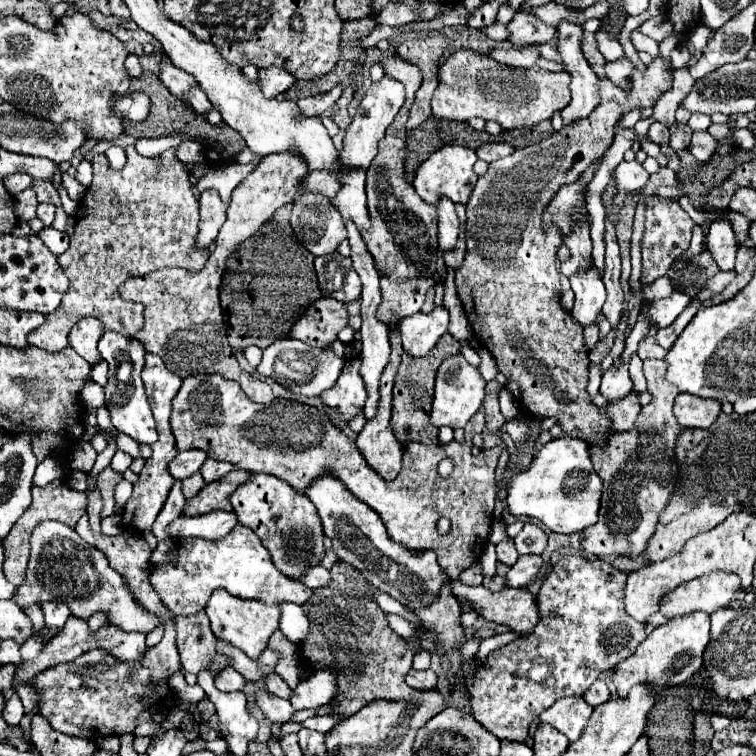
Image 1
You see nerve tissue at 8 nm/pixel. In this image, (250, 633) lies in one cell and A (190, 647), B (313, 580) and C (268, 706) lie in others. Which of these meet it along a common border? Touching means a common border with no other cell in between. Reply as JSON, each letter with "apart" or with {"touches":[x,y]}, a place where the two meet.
{"A":{"touches":[210,625]},"B":"apart","C":"apart"}

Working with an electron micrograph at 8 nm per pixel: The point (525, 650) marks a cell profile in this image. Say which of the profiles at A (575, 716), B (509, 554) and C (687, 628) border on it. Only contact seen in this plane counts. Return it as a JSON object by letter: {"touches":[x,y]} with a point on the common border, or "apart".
{"A":{"touches":[557,700]},"B":"apart","C":{"touches":[632,653]}}

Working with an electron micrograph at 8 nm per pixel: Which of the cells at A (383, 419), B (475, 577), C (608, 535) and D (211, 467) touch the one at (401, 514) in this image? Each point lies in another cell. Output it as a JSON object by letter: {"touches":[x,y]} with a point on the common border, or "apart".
{"A":{"touches":[374,469]},"B":{"touches":[466,567]},"C":"apart","D":{"touches":[222,460]}}

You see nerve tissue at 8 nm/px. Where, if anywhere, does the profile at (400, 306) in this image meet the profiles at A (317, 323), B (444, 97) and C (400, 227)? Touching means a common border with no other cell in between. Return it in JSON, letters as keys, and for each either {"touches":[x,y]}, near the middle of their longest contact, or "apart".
{"A":"apart","B":"apart","C":{"touches":[397,282]}}

